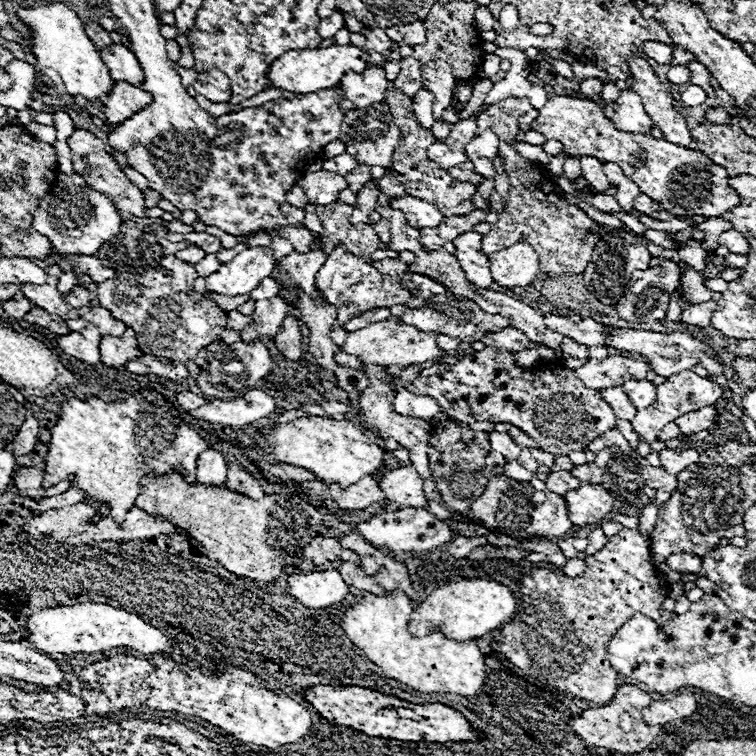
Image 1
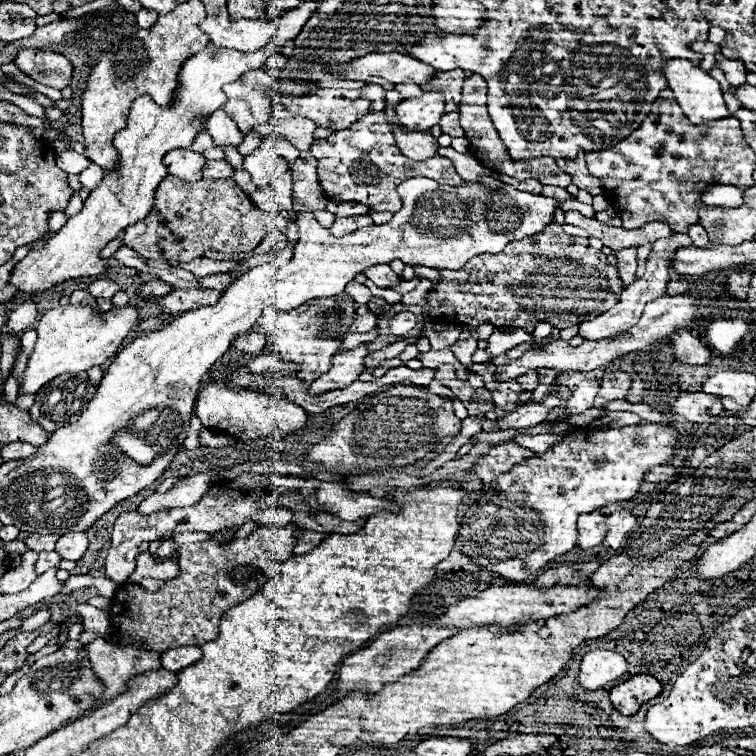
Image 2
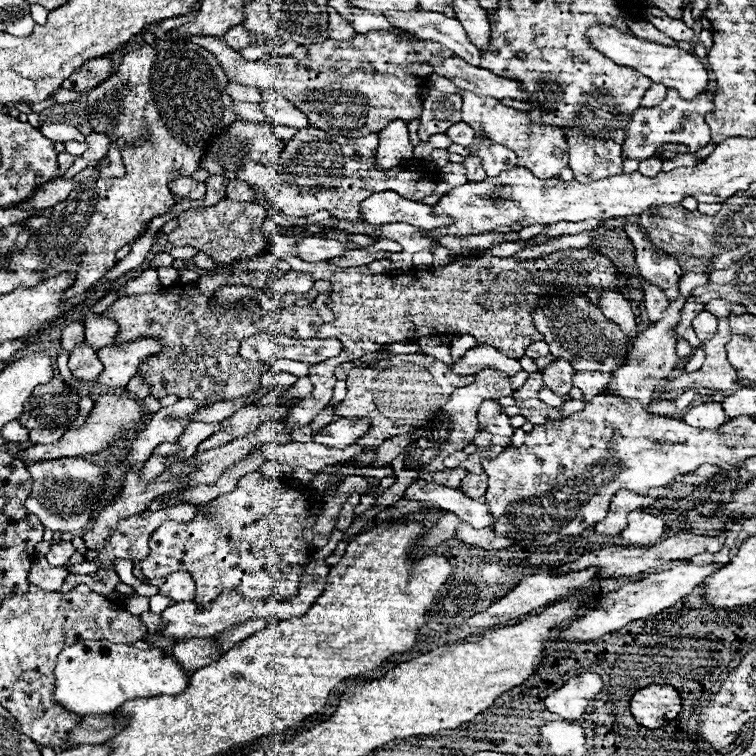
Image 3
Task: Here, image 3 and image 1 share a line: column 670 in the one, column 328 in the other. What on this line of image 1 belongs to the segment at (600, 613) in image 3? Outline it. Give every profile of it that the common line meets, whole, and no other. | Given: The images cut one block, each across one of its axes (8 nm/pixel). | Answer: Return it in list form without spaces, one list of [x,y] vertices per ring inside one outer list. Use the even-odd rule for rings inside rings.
[[[334,568],[320,572],[300,572],[288,574],[290,594],[306,608],[326,608],[342,602],[350,590],[342,580],[340,572]]]

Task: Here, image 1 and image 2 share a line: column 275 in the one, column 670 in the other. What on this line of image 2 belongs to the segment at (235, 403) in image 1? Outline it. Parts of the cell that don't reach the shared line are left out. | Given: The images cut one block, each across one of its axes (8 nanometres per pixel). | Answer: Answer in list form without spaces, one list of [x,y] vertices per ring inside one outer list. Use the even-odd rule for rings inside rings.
[[[683,392],[670,404],[670,410],[694,420],[696,416],[718,416],[723,411],[723,405],[720,398],[711,394]]]

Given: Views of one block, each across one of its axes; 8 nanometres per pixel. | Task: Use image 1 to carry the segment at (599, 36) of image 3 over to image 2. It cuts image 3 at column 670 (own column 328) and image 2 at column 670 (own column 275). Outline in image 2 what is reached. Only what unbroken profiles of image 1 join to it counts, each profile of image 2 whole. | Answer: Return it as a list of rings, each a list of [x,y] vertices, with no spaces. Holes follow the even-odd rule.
[[[674,58],[670,62],[664,64],[664,74],[668,80],[668,86],[674,90],[676,100],[682,108],[682,112],[688,116],[688,120],[692,124],[704,124],[710,120],[720,120],[720,118],[728,118],[730,112],[726,108],[720,84],[702,68],[694,66],[690,60],[682,60],[682,58]]]

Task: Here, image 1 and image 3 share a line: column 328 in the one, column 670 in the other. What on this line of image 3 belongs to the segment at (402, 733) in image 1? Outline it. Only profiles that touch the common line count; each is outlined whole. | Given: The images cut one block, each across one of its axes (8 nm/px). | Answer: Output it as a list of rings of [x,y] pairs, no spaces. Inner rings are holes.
[[[652,684],[640,688],[630,702],[630,710],[638,724],[646,728],[660,728],[666,722],[678,718],[682,710],[682,700],[678,690],[666,684]]]

